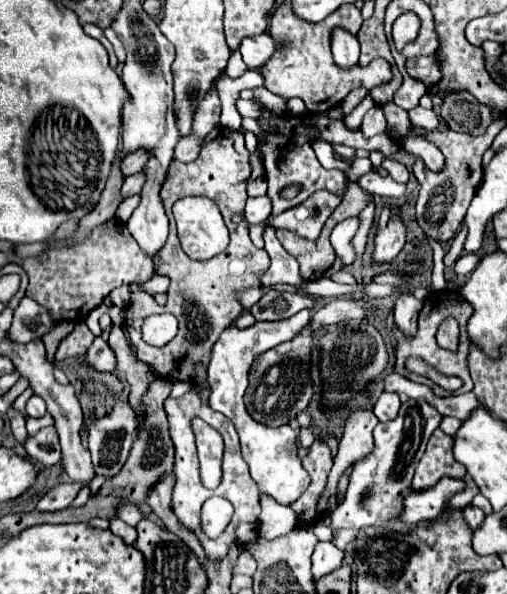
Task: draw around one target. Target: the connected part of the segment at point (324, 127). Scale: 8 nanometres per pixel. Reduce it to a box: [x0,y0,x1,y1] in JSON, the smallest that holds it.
[256,102,400,216]

